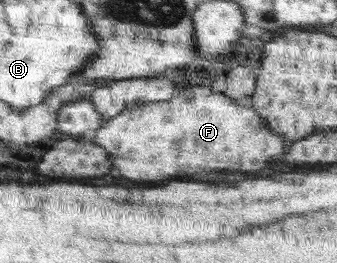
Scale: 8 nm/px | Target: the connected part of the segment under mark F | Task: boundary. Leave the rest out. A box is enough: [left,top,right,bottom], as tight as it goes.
[93,86,283,180]

